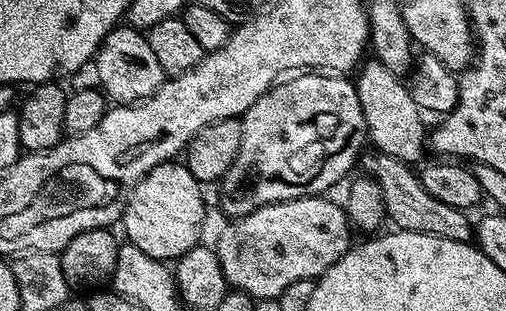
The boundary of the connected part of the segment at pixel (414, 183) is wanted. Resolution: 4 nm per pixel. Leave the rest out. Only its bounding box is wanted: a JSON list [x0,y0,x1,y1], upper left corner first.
[362,151,470,241]

